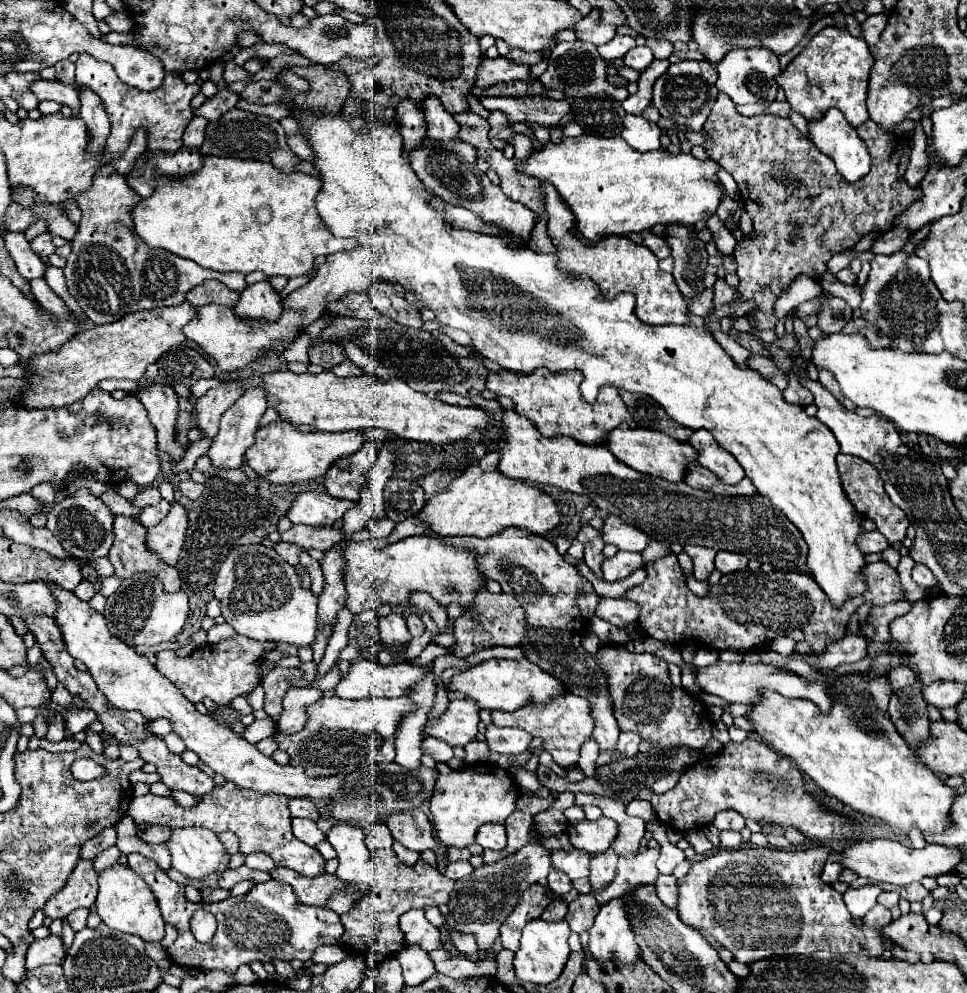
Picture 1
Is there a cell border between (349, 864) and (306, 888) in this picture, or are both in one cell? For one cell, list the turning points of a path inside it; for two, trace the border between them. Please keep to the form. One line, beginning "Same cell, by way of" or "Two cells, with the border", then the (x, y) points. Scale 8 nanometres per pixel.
Two cells, with the border (335, 874), (336, 877), (339, 877), (342, 881), (345, 881), (347, 883), (345, 890), (337, 896)

